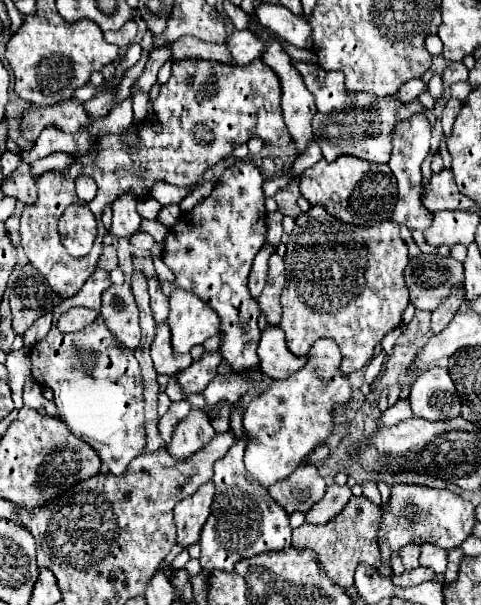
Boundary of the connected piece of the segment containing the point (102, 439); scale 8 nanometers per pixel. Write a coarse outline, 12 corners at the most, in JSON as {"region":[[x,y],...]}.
{"region":[[98,269],[54,309],[32,377],[60,421],[122,475],[146,443],[142,375],[102,315],[74,335],[70,307],[100,311]]}

